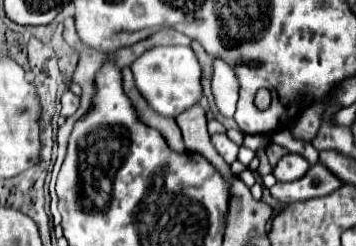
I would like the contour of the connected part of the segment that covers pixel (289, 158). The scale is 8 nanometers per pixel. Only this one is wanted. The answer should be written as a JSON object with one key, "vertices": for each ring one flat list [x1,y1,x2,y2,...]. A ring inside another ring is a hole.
{"vertices":[[286,153,274,167,274,177,278,181,296,181,310,169,310,163,298,153]]}

